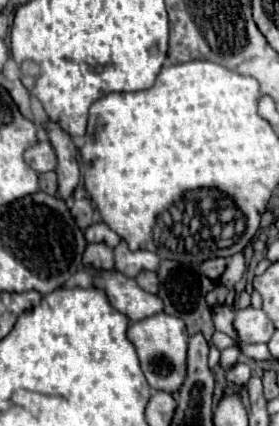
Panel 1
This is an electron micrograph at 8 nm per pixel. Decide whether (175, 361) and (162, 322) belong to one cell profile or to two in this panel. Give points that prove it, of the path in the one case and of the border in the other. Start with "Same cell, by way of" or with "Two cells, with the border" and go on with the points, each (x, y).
Same cell, by way of (166, 349)

